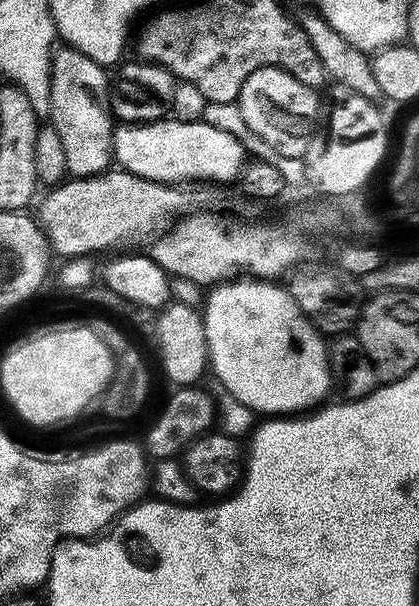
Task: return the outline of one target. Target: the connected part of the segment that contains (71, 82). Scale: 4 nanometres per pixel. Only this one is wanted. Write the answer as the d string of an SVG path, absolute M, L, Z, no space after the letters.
M69 46L59 47L50 61L48 119L56 134L60 134L66 170L74 178L99 176L112 164L116 122L110 110L110 80L106 72L103 65Z

